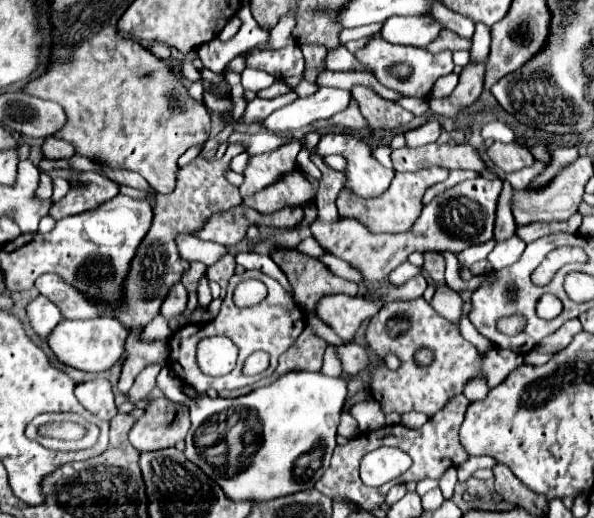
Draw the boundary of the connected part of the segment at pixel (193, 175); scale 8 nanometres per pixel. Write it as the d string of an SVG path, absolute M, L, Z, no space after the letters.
M229 145L227 153L223 155L221 161L215 159L203 159L197 157L177 173L177 187L169 195L157 195L157 209L155 209L155 219L153 225L143 239L143 243L137 249L137 255L131 263L131 273L125 281L125 293L129 295L129 311L121 311L121 321L125 325L147 325L157 313L159 307L171 289L173 283L181 279L181 273L189 267L187 261L179 259L177 249L175 249L175 235L177 233L193 233L203 225L207 217L219 211L227 211L231 207L241 205L241 193L237 187L233 187L223 173L229 169L229 161L241 153L241 145Z

